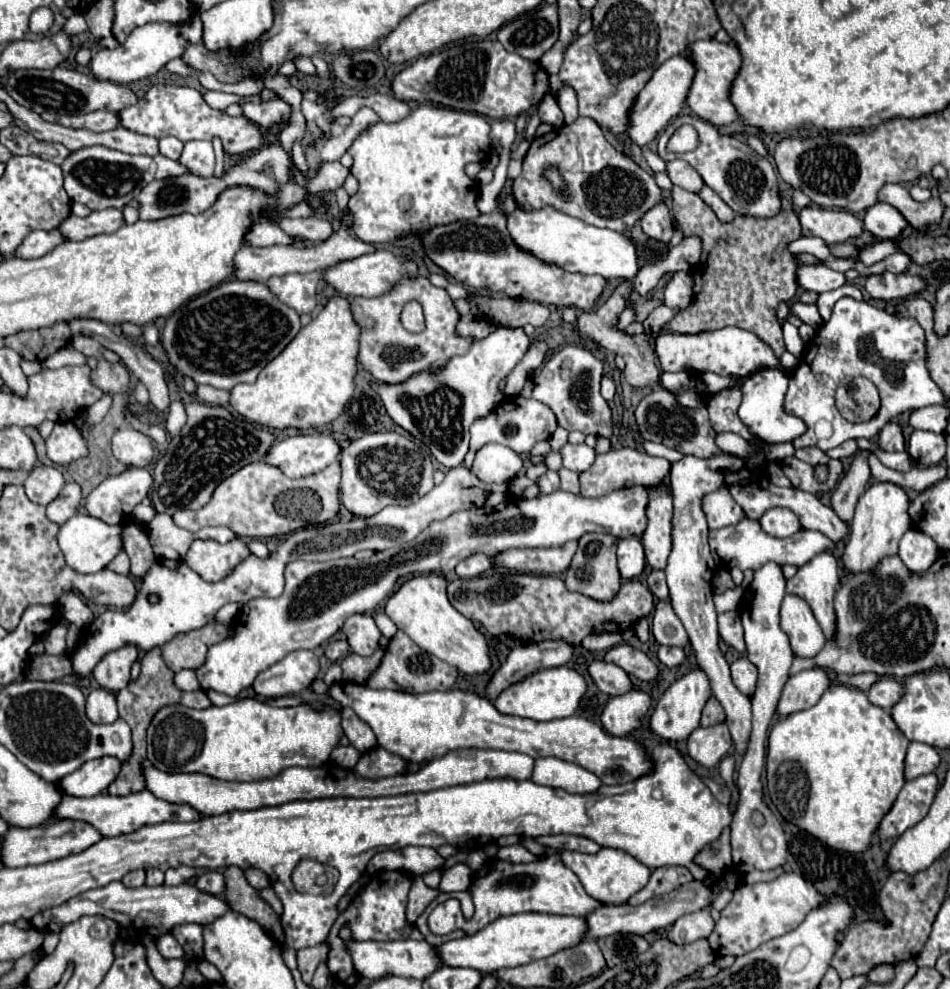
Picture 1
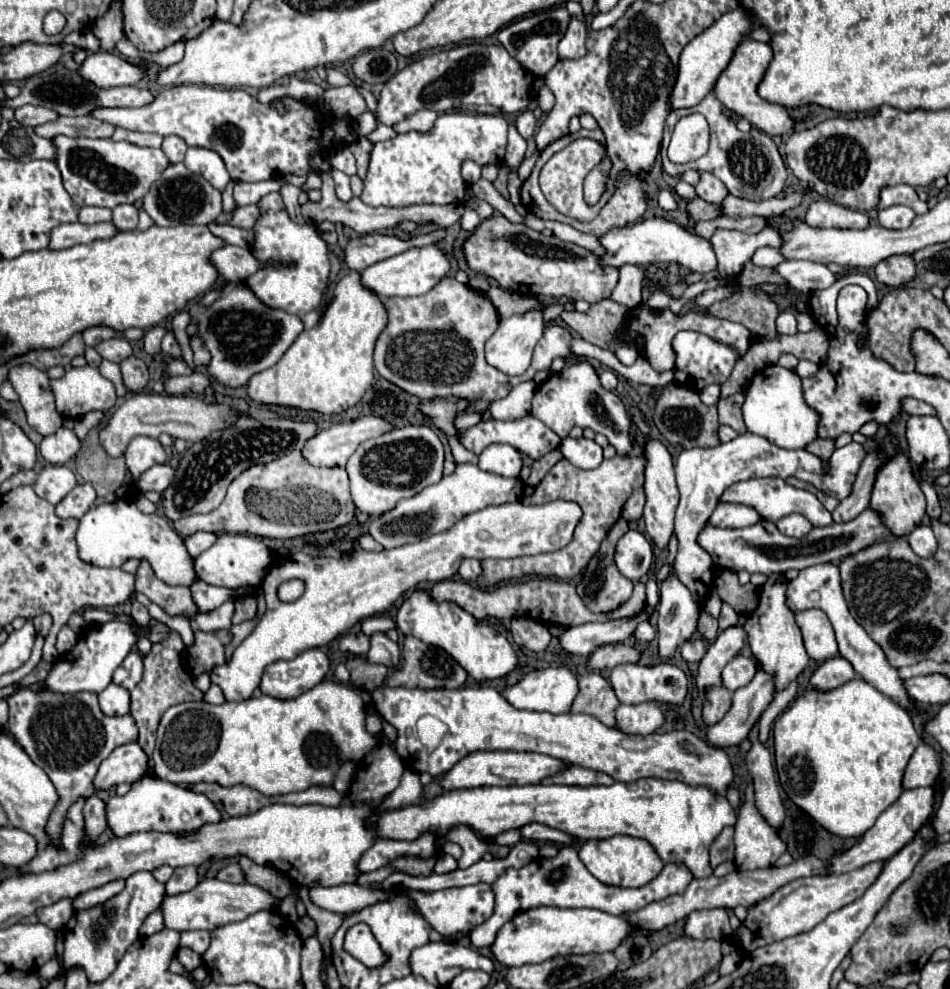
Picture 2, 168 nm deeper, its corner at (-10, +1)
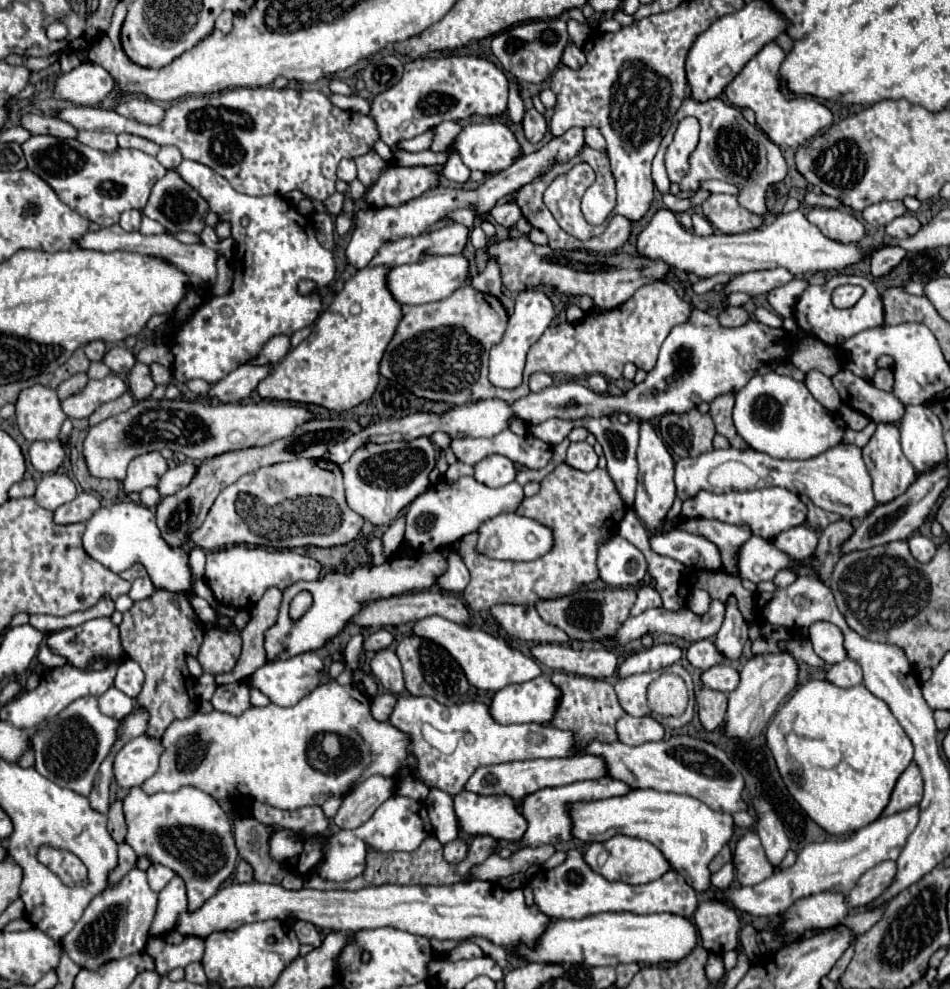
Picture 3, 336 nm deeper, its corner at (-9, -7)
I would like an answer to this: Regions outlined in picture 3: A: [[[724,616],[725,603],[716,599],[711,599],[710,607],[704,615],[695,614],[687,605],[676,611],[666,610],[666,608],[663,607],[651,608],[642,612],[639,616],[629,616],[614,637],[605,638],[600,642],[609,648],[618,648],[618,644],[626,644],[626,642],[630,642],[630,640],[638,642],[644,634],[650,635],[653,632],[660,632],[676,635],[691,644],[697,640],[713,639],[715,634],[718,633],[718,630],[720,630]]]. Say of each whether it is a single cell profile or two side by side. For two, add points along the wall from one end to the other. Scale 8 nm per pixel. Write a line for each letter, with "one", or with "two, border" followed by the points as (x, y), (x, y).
A: one

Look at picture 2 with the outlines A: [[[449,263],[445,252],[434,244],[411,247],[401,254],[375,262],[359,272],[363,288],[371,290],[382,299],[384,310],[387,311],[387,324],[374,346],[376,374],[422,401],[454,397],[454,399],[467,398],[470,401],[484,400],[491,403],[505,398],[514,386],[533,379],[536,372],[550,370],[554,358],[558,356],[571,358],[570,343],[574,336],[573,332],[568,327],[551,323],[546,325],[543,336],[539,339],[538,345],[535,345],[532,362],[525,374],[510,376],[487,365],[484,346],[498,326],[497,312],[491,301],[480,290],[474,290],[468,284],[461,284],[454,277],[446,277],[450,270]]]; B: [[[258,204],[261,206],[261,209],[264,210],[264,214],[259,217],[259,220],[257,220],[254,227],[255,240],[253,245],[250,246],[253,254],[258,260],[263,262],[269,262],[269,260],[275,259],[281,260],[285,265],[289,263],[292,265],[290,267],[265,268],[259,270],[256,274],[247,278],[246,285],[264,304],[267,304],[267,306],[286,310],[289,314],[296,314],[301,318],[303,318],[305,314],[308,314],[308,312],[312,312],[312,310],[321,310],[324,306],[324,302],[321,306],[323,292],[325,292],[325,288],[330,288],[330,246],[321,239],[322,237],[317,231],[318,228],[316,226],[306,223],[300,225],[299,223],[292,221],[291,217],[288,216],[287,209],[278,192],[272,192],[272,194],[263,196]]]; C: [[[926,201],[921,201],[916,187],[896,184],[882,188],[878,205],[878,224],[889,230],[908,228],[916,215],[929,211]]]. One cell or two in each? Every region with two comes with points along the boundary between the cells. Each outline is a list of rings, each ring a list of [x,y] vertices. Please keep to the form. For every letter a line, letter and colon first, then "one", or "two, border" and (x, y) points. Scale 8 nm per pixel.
A: two, border (445, 277), (426, 292), (419, 295), (390, 296), (382, 299)
B: one
C: two, border (878, 209), (894, 204), (904, 204), (908, 205), (915, 215)

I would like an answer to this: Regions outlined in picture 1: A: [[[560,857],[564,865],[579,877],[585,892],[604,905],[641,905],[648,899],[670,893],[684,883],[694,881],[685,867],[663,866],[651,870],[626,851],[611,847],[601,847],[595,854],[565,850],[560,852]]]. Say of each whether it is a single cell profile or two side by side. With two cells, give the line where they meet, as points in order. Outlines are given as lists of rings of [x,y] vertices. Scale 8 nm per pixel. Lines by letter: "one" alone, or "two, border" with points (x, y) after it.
A: two, border (652, 870), (646, 883), (626, 903)

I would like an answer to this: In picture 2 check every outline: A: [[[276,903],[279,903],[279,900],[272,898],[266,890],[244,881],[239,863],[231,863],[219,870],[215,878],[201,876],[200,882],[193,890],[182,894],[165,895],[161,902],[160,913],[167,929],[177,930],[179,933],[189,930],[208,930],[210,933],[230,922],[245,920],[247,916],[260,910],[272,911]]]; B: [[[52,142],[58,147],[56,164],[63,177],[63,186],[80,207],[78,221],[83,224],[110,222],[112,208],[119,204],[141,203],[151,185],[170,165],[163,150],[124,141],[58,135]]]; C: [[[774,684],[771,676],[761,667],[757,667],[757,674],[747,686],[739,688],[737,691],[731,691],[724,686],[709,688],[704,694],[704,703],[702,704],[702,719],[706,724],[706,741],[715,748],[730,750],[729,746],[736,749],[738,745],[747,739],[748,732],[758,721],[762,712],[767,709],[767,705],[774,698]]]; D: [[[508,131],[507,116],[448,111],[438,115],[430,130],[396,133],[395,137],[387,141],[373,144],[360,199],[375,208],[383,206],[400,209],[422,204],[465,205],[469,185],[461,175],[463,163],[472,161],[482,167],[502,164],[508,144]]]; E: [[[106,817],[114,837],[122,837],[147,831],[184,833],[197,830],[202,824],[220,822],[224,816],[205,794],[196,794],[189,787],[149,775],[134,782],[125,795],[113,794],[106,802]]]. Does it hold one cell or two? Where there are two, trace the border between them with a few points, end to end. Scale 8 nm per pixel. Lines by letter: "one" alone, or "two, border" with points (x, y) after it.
A: two, border (215, 877), (231, 883), (243, 881)
B: two, border (80, 207), (83, 205), (96, 205), (111, 209)
C: two, border (734, 691), (730, 707), (719, 721), (707, 727)
D: one
E: one

